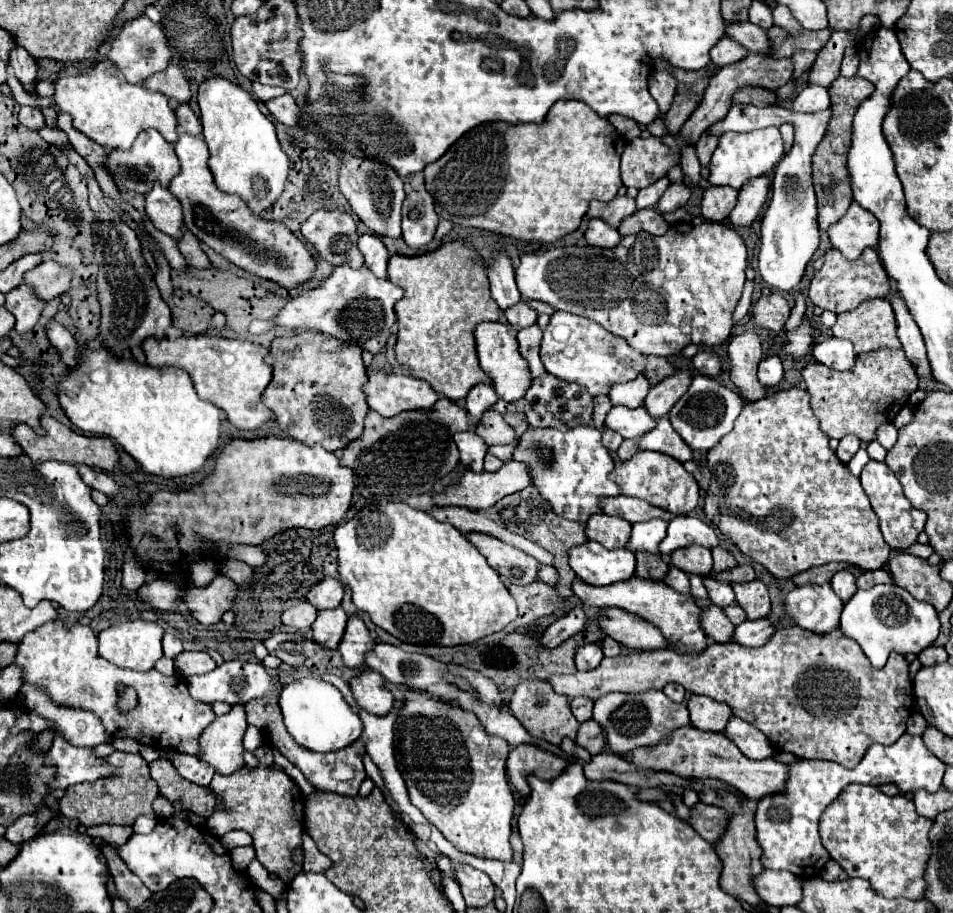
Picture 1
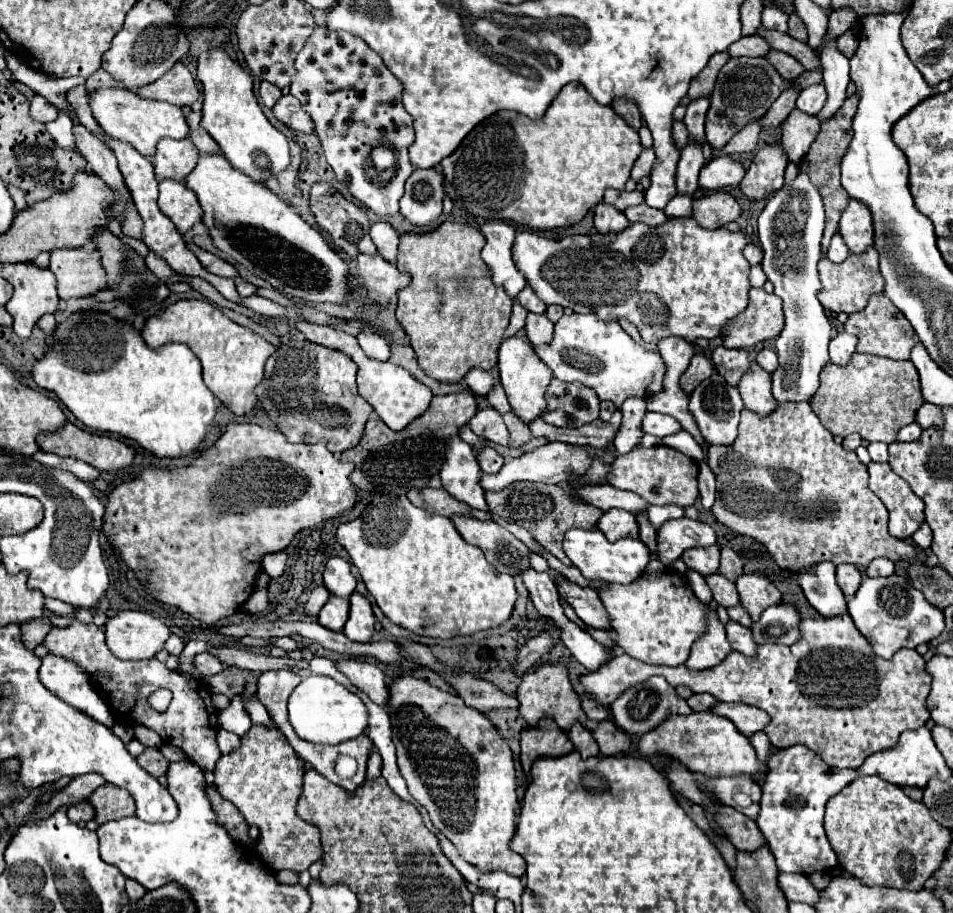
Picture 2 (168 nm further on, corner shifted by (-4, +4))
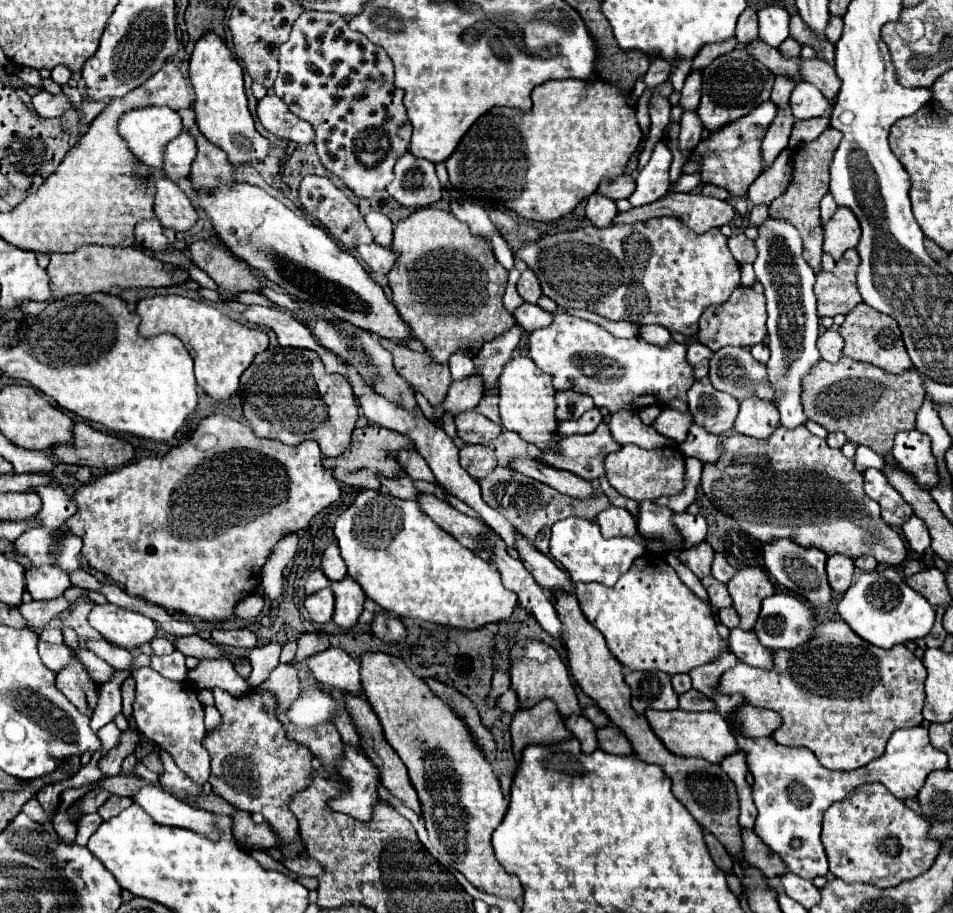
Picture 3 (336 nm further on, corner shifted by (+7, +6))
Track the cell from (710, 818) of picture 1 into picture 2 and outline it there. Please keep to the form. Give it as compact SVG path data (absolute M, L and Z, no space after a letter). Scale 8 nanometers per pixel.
M720 806L714 820L722 826L730 842L742 852L754 852L766 844L764 834L758 832L758 824L728 806Z

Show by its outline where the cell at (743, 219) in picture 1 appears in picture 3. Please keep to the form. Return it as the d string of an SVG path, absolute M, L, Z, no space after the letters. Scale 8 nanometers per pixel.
M779 112L775 116L775 120L771 122L763 142L761 142L761 158L763 158L763 170L767 170L775 158L787 148L787 142L789 142L789 134L791 134L791 128L793 128L793 122L795 118L787 112Z

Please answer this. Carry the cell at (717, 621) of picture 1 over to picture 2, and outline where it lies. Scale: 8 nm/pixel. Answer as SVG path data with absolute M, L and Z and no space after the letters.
M728 622L726 624L726 634L728 634L728 642L732 644L732 648L744 656L756 656L758 644L752 638L752 630L740 626L738 622Z

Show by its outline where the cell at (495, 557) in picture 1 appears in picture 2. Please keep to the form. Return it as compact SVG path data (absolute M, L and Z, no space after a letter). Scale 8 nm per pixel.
M454 514L452 522L460 536L468 544L478 546L484 552L486 560L498 572L518 576L522 570L530 568L530 550L520 540L516 540L504 526L492 520L476 520L472 516L460 514Z

